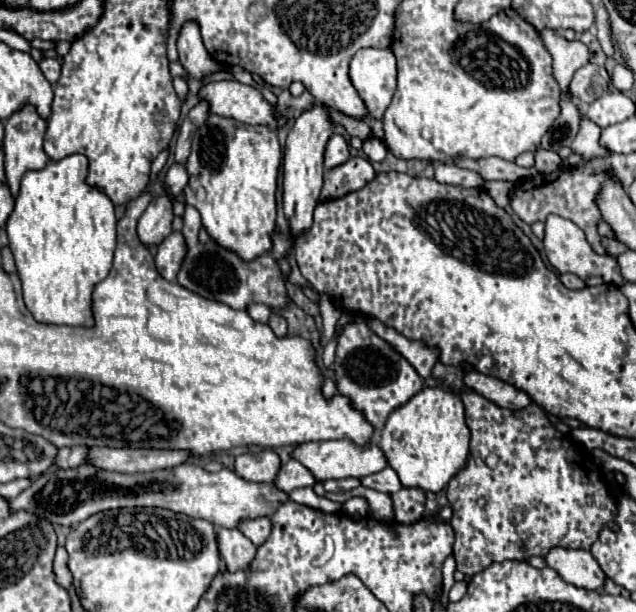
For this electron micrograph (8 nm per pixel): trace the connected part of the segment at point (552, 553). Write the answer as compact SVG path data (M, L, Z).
M552 547L544 555L544 561L546 567L554 569L566 583L594 591L602 589L604 585L604 573L594 557L590 557L590 551Z

